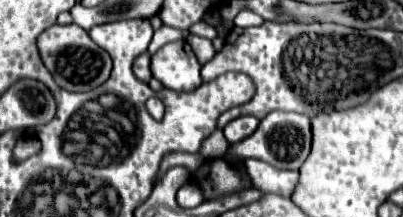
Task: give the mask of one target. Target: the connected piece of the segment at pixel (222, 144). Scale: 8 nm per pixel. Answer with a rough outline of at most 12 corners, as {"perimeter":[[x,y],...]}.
{"perimeter":[[222,130],[214,132],[202,142],[198,152],[212,160],[228,152],[230,144]]}

